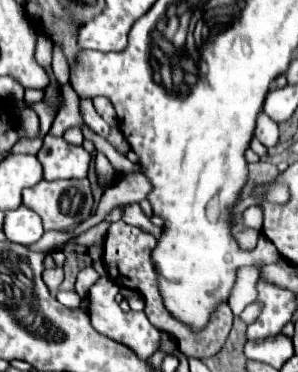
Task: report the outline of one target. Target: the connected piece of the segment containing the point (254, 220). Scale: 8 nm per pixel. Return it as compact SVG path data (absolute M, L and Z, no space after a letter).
M250 206L250 208L242 214L242 222L244 222L244 226L248 226L248 228L260 230L260 228L262 228L262 214L260 214L260 208L258 208L258 206Z

